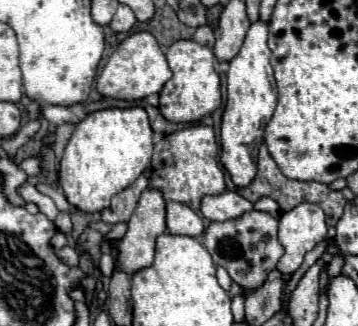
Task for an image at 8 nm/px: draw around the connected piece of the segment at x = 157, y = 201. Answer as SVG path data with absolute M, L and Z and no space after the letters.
M146 189L140 195L128 231L120 239L120 269L136 273L154 261L154 241L166 231L166 201L158 189Z

